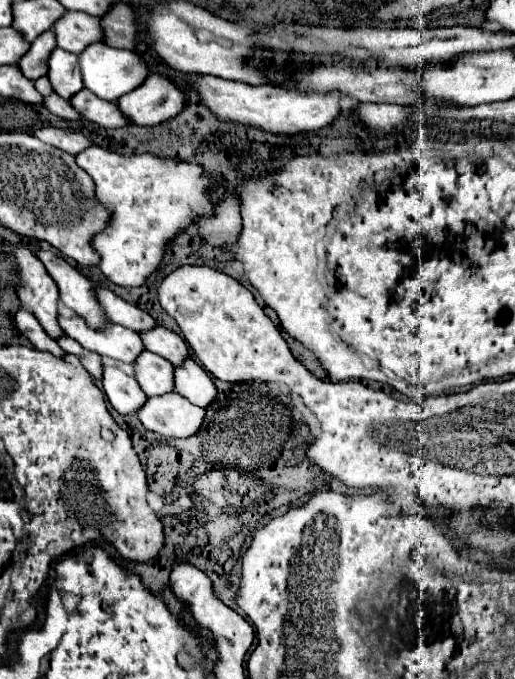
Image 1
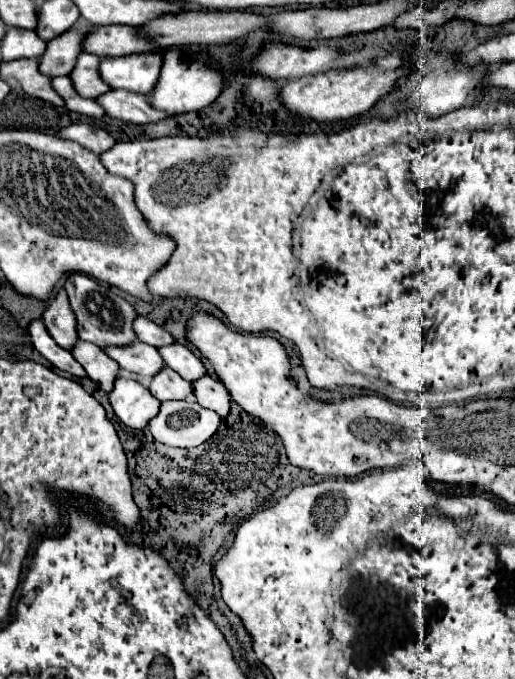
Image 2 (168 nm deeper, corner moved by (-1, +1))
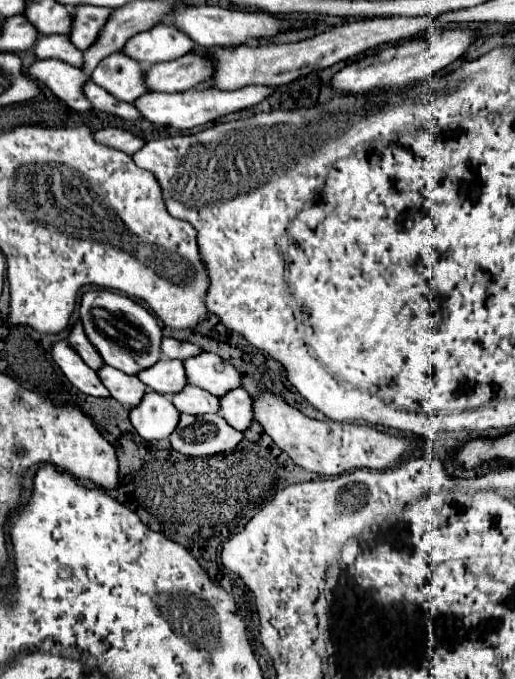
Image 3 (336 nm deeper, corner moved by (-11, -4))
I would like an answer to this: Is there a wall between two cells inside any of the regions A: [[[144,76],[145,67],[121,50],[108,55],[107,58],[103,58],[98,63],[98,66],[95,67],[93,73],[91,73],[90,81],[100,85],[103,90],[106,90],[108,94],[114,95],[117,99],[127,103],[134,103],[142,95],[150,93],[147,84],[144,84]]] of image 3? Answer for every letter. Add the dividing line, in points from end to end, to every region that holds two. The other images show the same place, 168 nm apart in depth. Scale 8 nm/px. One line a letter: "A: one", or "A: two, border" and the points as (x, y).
A: one

